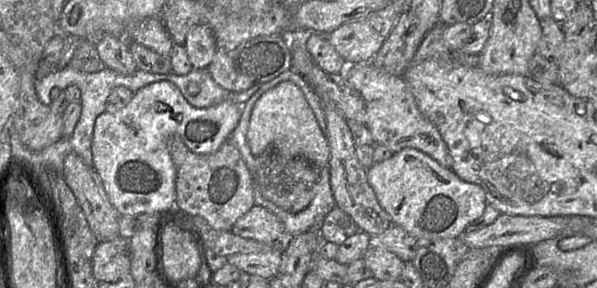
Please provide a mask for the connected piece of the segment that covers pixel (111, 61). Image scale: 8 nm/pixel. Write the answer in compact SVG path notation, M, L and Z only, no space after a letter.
M104 36L96 45L98 57L105 67L123 75L137 70L136 63L129 51L128 42L114 36Z

